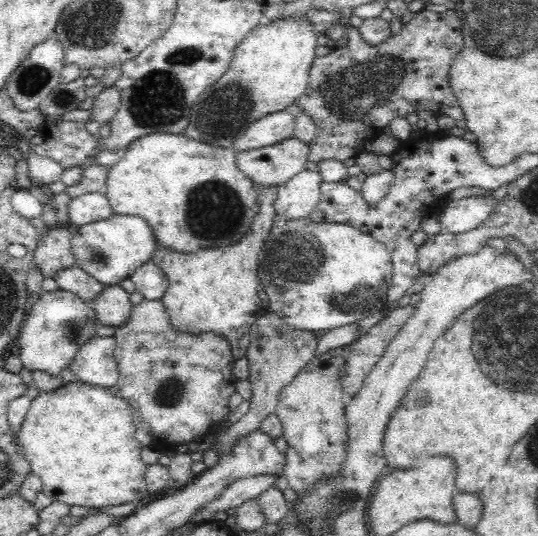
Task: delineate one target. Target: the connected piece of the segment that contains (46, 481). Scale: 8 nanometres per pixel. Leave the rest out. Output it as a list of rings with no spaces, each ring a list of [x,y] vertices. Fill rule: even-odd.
[[[73,381],[53,391],[39,392],[31,400],[17,440],[32,472],[40,477],[42,491],[54,502],[86,508],[111,507],[140,501],[148,493],[144,478],[147,464],[141,460],[143,445],[136,438],[141,423],[134,407],[124,398],[115,395],[110,388]]]

